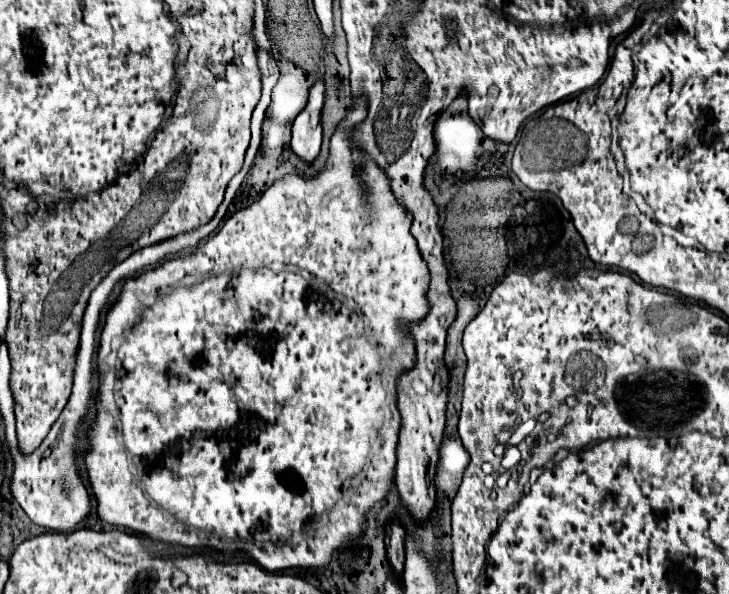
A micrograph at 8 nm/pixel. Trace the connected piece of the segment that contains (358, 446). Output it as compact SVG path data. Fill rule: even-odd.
M357 96L351 100L347 116L337 124L337 130L331 136L329 158L315 176L303 178L295 174L285 174L271 188L267 188L257 202L234 213L217 235L209 238L207 244L199 248L195 254L166 261L160 267L141 274L139 278L129 278L123 284L117 302L109 308L105 316L105 324L99 340L99 352L101 356L107 356L110 352L106 358L109 357L110 362L108 369L98 364L100 387L96 397L97 415L87 428L87 436L91 444L85 456L87 478L97 500L97 516L103 522L111 526L129 528L135 534L143 534L153 542L163 542L169 546L185 546L185 548L197 548L197 550L213 548L223 554L247 552L259 566L271 572L277 572L283 568L323 568L331 562L333 552L339 550L347 540L357 540L365 534L366 513L387 496L395 480L397 445L399 428L401 428L395 382L403 372L411 370L415 364L415 352L413 352L415 344L413 344L413 336L407 332L407 324L421 322L429 314L429 306L431 306L427 298L429 268L427 268L427 262L421 258L417 240L411 236L411 224L413 224L411 212L395 200L391 192L389 176L373 160L365 160L363 162L365 166L361 168L361 172L359 174L355 172L351 136L353 136L353 128L359 126L365 118L367 118L367 100L365 96ZM271 264L279 264L283 268L275 272ZM377 332L381 332L379 340L389 340L389 342L387 344L379 344L379 340L370 342L371 334L377 334ZM365 464L369 464L365 478L357 488L353 488L351 480L363 470ZM339 500L341 502L347 500L347 502L337 506ZM323 514L325 518L319 522L329 522L331 518L329 522L331 528L321 524L321 532L309 532L311 536L289 540L295 534L305 532L307 526L313 528L313 518L317 520Z

